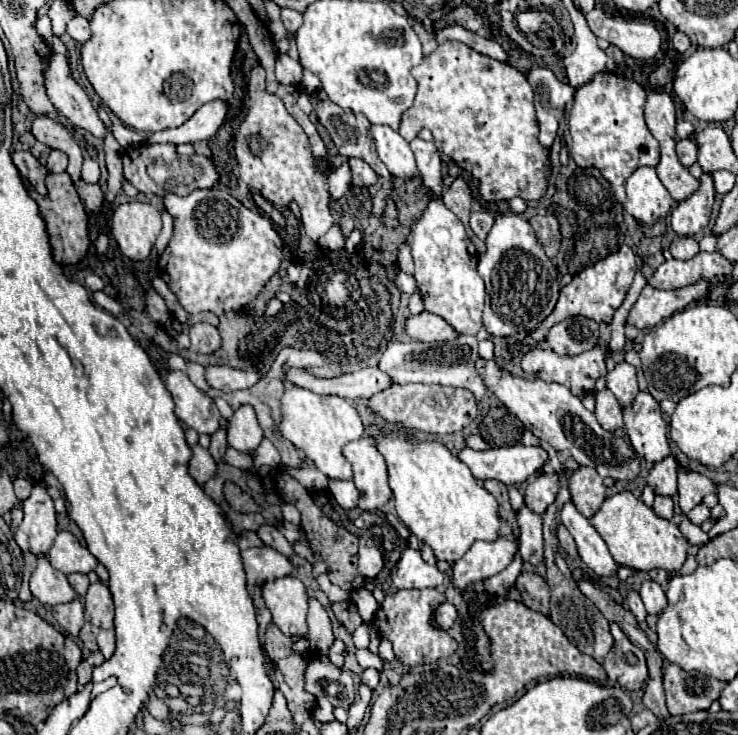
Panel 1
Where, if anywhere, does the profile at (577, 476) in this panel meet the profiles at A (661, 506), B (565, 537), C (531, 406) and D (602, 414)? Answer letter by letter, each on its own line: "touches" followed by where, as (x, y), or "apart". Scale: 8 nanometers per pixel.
A: apart
B: apart
C: touches (594, 470)
D: apart

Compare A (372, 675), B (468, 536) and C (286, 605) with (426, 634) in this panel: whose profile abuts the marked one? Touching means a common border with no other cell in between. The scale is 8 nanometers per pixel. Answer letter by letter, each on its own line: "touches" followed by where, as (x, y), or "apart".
A: apart
B: apart
C: apart

